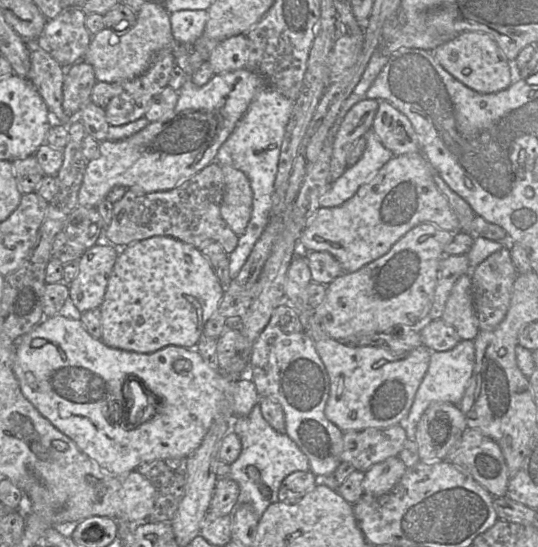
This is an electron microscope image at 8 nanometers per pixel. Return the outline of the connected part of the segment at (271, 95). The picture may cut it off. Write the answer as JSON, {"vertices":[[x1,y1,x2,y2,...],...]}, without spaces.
{"vertices":[[266,88,260,91,217,152,216,161,219,165,229,165,245,173,253,192,251,218,245,232,238,236,236,248,228,255,231,279,238,275,273,213,274,183,280,150,294,103,295,101,286,98,275,89]]}

